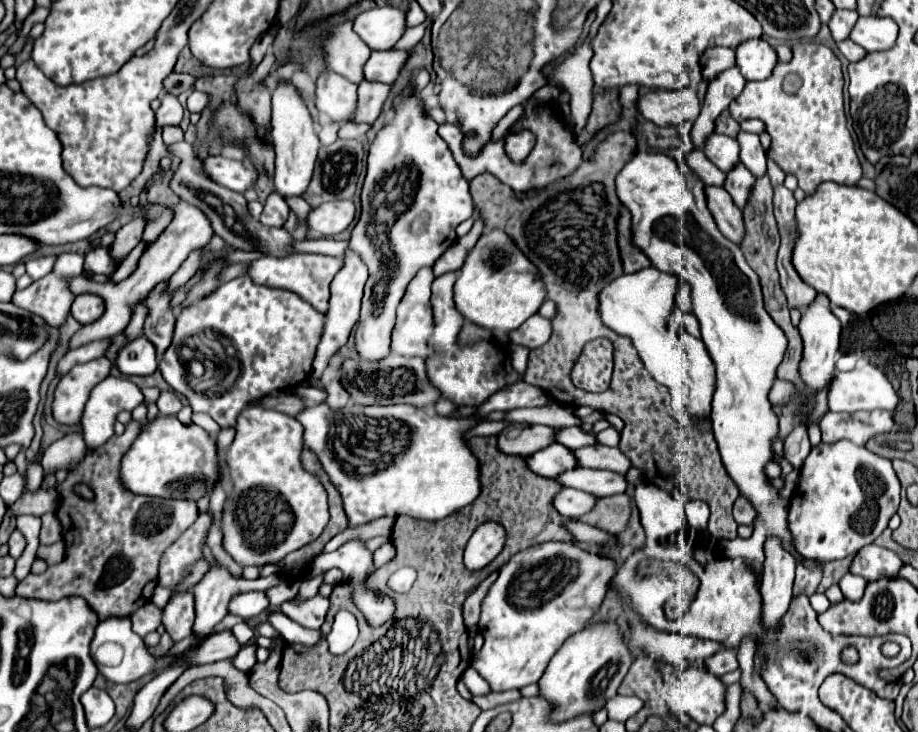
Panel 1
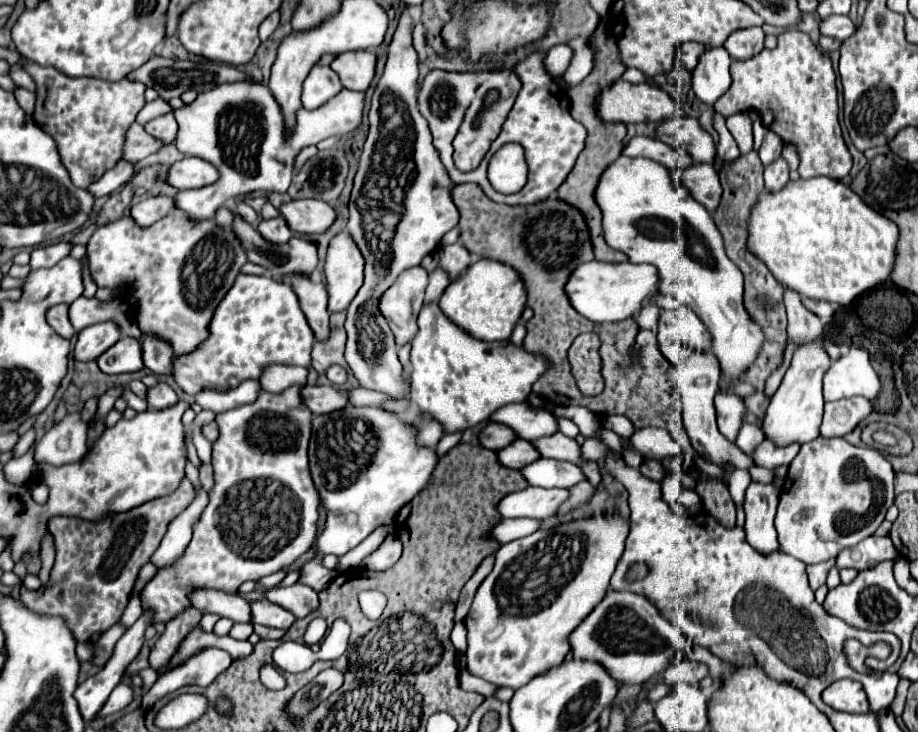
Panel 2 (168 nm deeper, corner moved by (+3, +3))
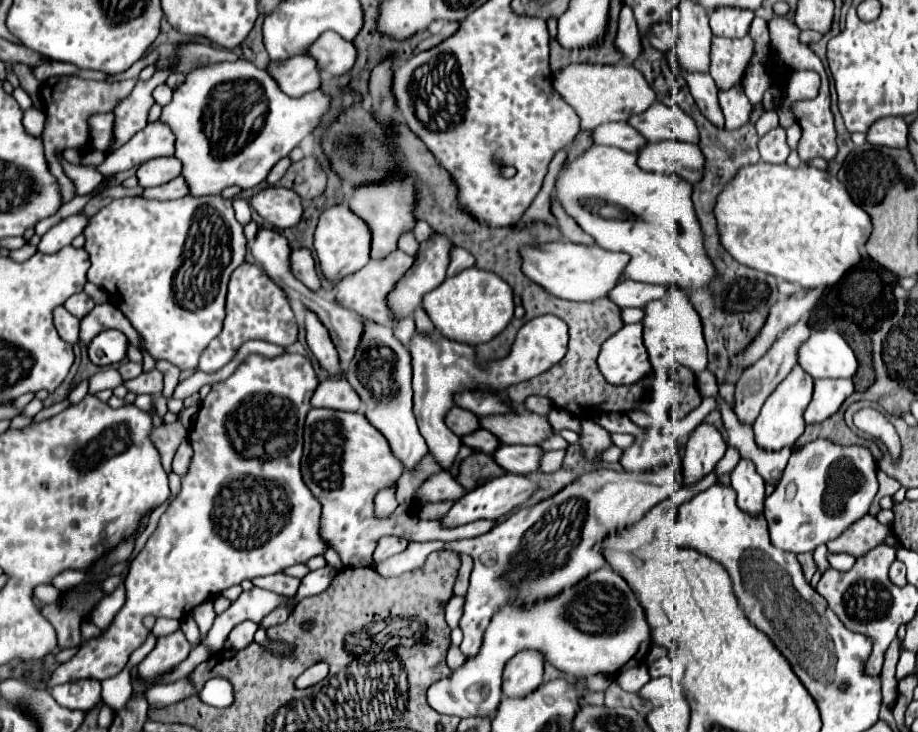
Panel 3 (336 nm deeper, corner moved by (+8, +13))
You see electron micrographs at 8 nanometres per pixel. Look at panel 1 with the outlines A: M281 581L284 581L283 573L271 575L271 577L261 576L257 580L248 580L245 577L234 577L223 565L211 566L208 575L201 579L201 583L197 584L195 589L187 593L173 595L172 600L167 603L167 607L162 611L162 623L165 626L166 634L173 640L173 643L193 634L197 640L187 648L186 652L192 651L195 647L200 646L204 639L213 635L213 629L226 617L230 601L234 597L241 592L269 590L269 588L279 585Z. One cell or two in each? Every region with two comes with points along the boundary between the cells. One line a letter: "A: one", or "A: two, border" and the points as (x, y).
A: two, border (192, 591), (194, 605), (192, 633)

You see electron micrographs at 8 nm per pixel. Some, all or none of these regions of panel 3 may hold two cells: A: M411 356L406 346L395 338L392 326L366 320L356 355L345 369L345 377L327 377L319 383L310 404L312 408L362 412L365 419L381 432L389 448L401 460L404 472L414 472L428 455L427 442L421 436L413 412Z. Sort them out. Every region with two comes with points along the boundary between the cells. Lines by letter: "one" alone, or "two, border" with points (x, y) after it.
A: two, border (345, 377), (345, 380), (363, 404), (362, 411)

